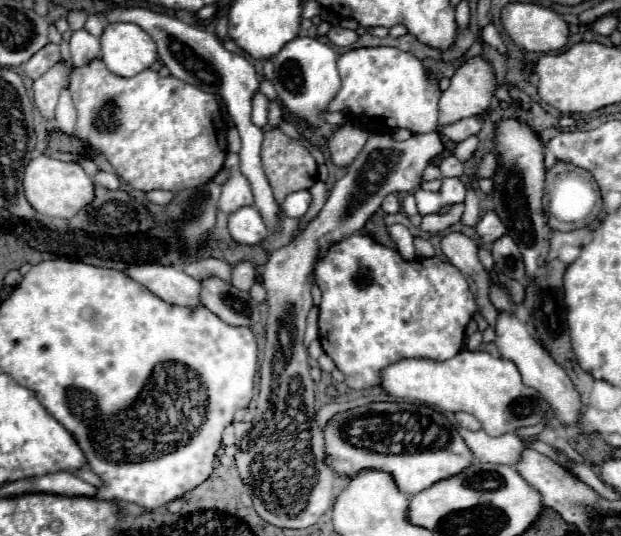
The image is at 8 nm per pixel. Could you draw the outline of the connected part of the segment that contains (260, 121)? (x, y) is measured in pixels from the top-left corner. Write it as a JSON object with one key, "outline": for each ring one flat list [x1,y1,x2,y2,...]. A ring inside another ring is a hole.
{"outline":[[258,92,252,100,252,120,256,126,260,128,268,126,268,110,270,110,270,98]]}

